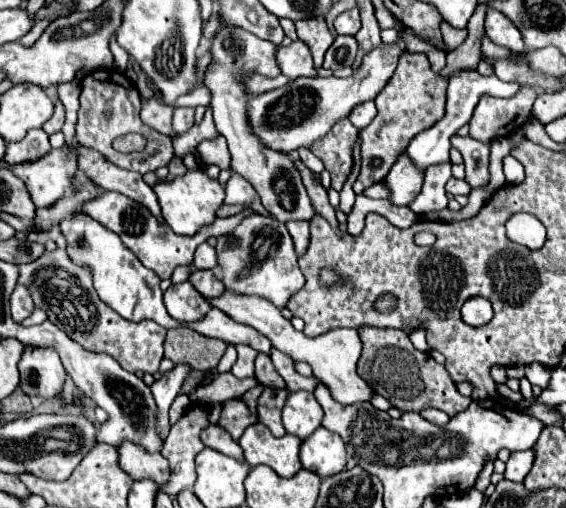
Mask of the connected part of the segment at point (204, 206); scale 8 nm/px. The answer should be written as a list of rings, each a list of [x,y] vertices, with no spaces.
[[[200,169],[186,171],[184,175],[174,177],[172,181],[160,181],[152,189],[154,189],[156,197],[158,197],[164,221],[178,235],[194,235],[202,225],[212,223],[216,219],[218,207],[224,201],[224,187],[216,179],[210,179]]]

